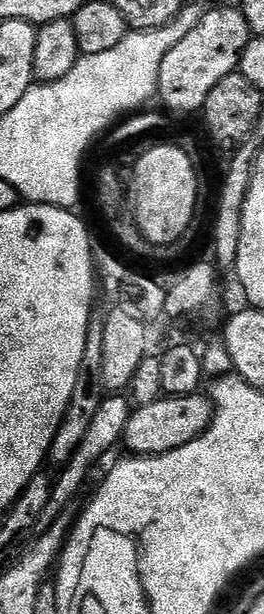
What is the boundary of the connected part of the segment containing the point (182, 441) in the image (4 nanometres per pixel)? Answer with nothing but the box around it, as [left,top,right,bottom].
[123,393,213,456]

